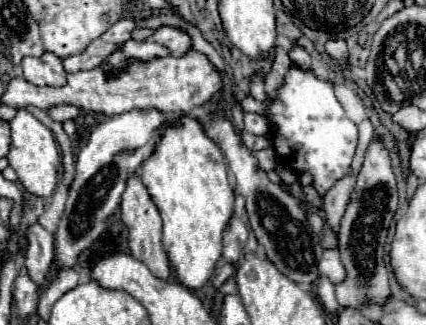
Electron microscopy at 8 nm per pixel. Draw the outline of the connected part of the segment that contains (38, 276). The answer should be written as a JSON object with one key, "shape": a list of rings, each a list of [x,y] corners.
{"shape":[[[39,222],[31,224],[25,232],[27,244],[25,244],[25,266],[29,270],[29,276],[35,284],[45,284],[45,276],[49,268],[53,266],[53,234],[47,232]]]}

